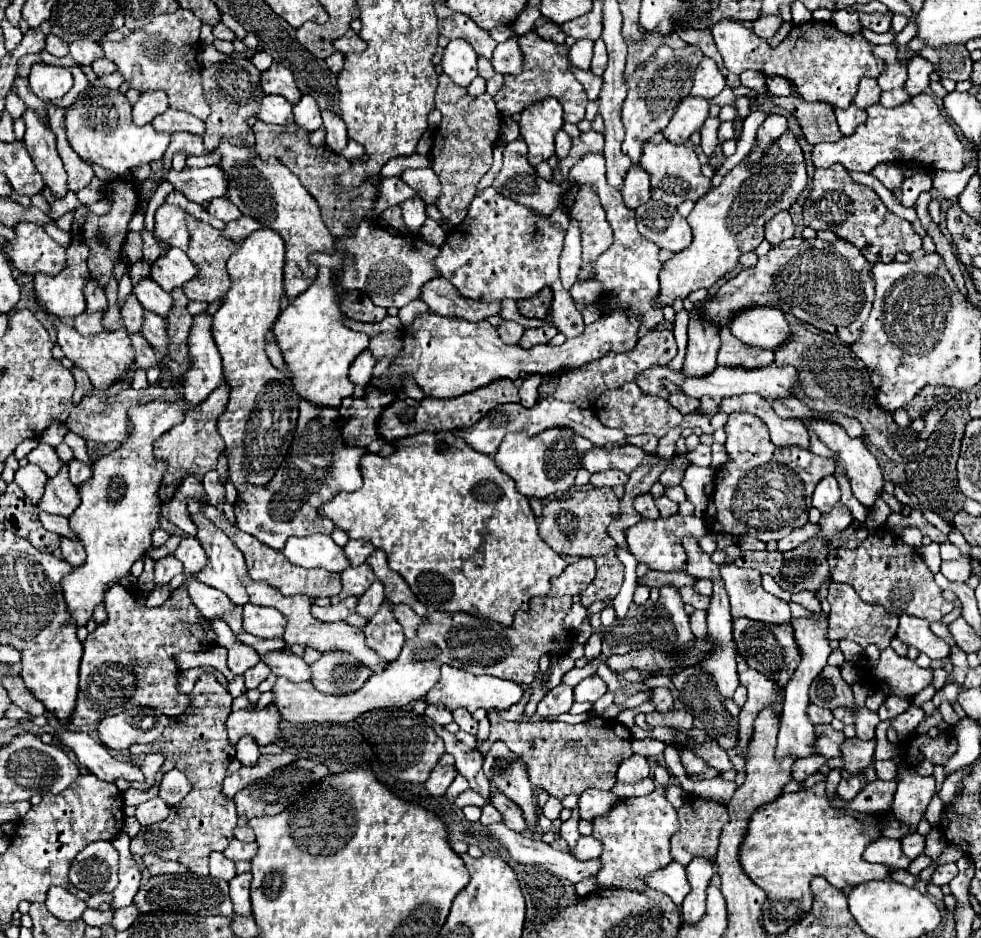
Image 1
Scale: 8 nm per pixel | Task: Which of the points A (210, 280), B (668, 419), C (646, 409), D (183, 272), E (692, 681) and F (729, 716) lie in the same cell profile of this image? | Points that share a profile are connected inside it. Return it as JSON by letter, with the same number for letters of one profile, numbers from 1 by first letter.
{"A":1,"B":2,"C":2,"D":3,"E":4,"F":4}

